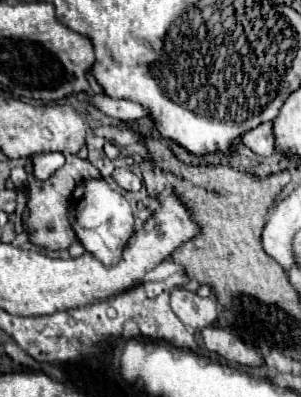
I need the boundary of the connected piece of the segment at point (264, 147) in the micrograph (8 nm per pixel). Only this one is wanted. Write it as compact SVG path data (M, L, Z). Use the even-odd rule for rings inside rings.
M262 122L260 126L244 132L240 136L240 140L256 154L270 156L274 152L274 138L272 138L272 124L270 122Z

